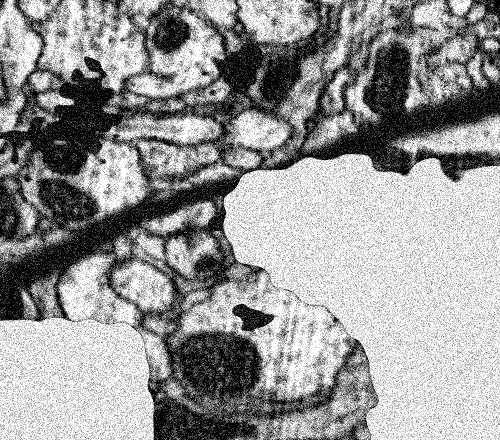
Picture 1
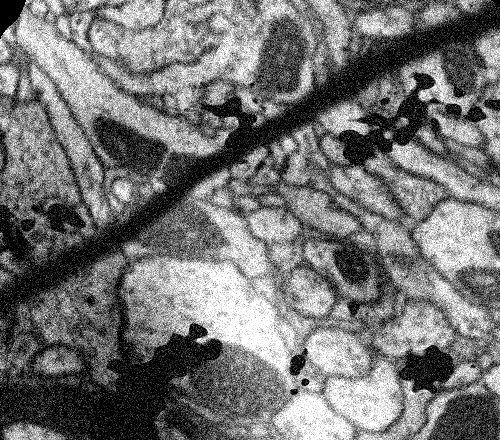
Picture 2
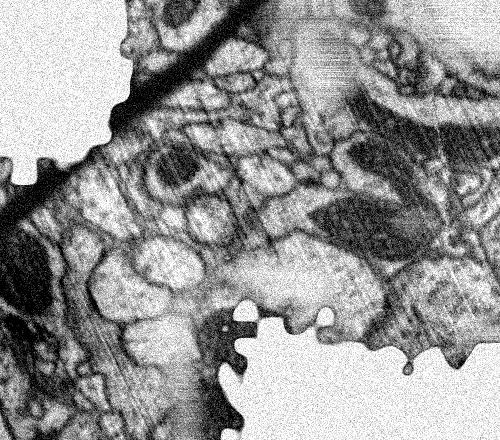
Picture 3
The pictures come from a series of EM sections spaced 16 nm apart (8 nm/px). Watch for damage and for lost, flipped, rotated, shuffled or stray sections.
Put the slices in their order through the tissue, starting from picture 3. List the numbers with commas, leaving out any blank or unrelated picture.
3, 2, 1

